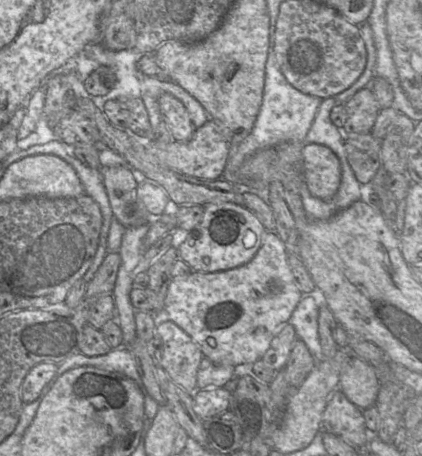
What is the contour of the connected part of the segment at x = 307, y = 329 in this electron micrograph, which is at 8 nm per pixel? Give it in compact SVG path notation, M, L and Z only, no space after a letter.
M303 296L293 311L288 323L295 328L297 338L301 339L309 349L316 361L323 361L321 359L321 346L318 334L318 316L319 306L313 297Z

